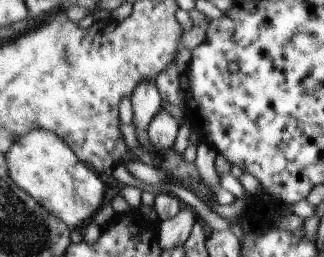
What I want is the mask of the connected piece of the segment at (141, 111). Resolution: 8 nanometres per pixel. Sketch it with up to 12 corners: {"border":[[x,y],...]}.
{"border":[[156,82],[132,94],[134,126],[149,130],[164,103]]}

